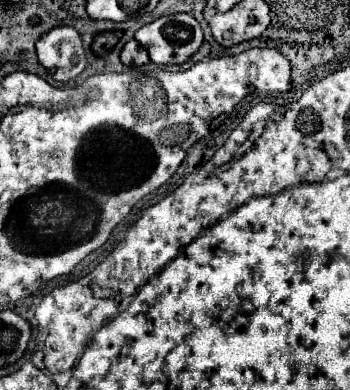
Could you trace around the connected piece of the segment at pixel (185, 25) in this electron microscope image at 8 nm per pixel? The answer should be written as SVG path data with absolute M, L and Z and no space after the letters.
M178 12L156 18L134 36L156 64L182 64L202 44L202 28L194 16Z

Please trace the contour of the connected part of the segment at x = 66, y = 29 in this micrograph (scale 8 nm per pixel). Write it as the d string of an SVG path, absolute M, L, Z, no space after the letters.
M58 26L40 36L36 54L40 64L58 82L68 82L86 68L82 38L72 26Z

